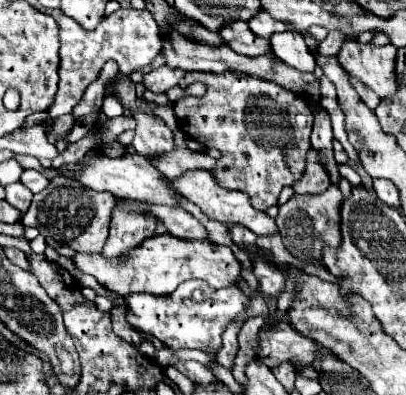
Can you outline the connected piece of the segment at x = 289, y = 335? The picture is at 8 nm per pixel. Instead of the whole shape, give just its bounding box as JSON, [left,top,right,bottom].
[259,323,321,367]

